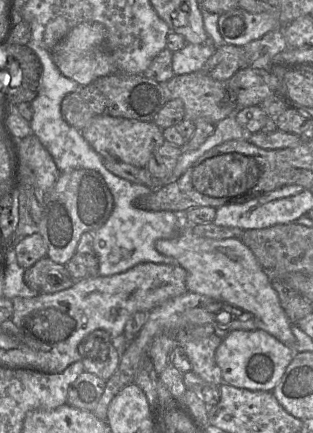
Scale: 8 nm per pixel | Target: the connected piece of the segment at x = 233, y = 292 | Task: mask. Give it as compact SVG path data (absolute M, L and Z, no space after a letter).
M180 216L180 232L172 239L159 239L155 242L156 250L174 259L186 272L186 287L189 292L201 294L230 306L241 309L253 315L257 329L264 330L286 346L295 346L295 336L292 333L292 323L281 307L277 292L271 284L269 273L259 264L252 251L239 239L210 239L197 236L193 225L187 224Z

